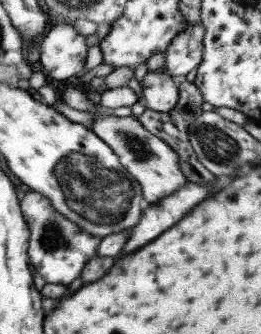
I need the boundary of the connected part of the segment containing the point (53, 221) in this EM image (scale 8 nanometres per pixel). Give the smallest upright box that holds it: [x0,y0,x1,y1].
[19,190,100,286]

